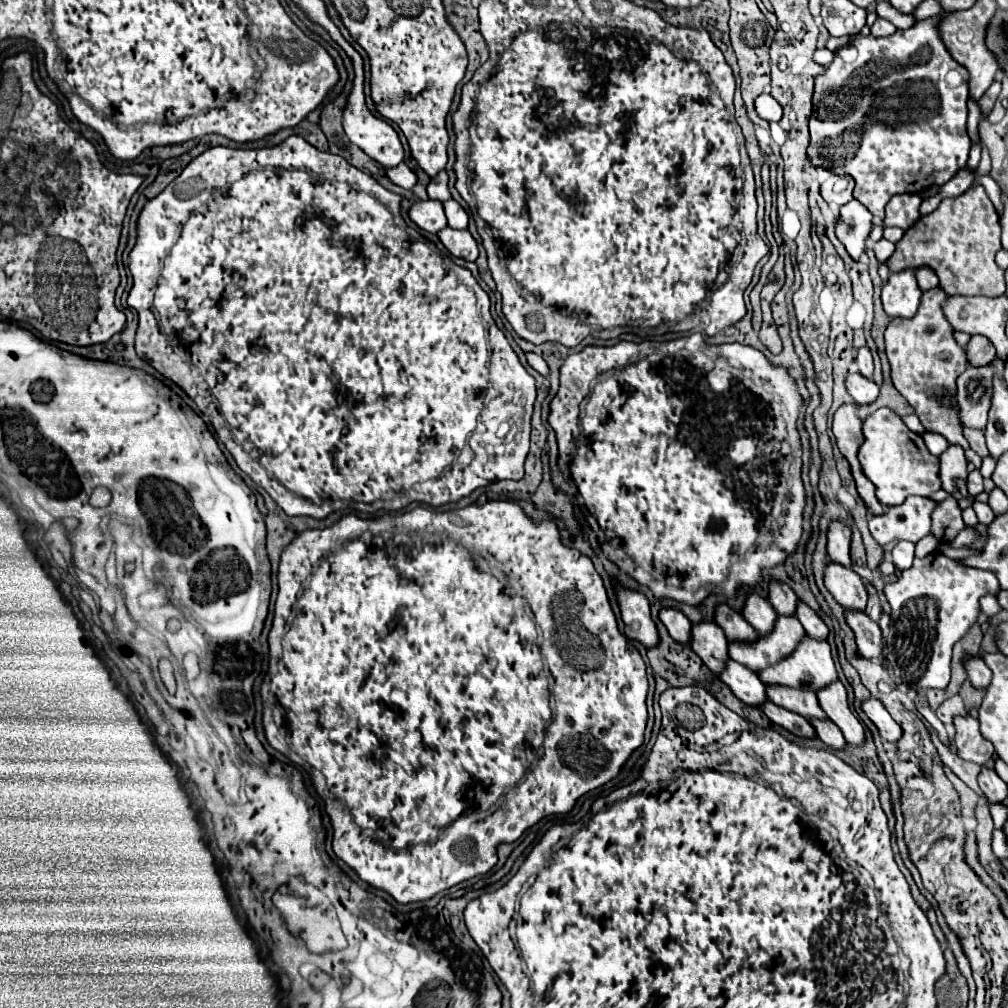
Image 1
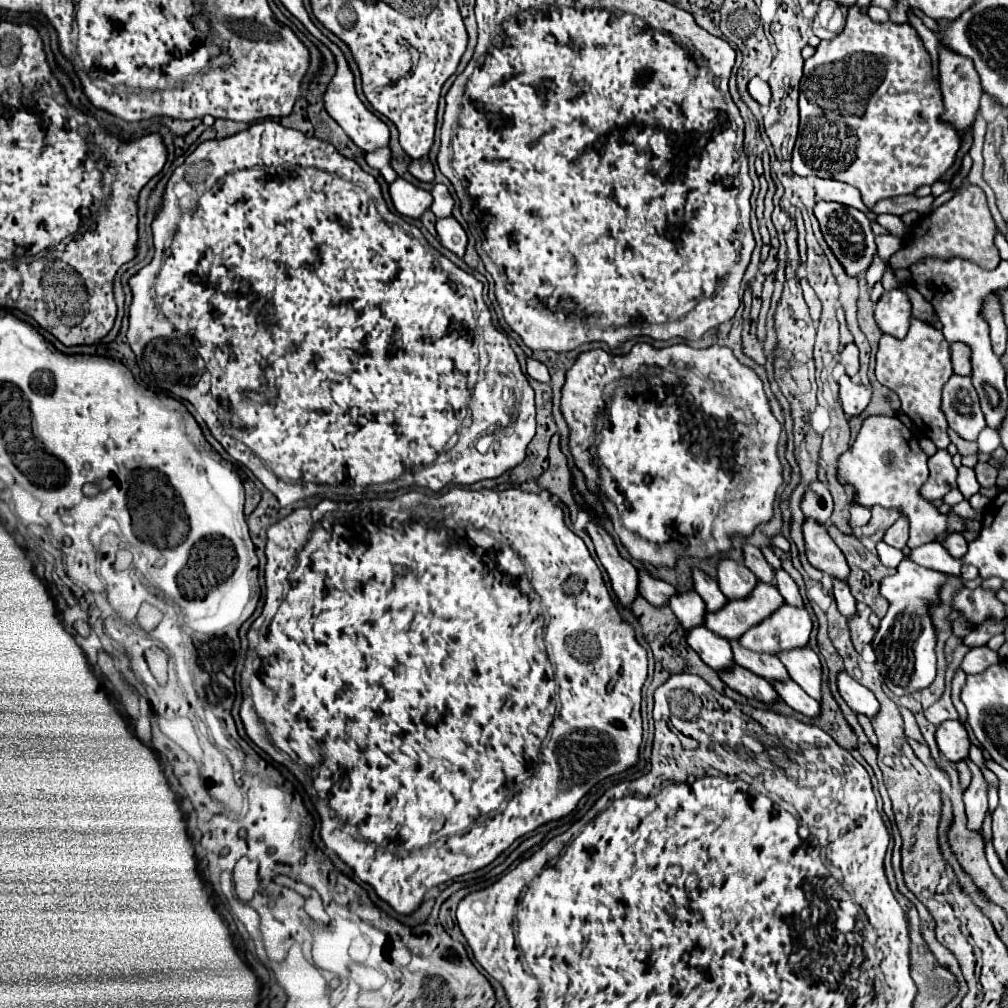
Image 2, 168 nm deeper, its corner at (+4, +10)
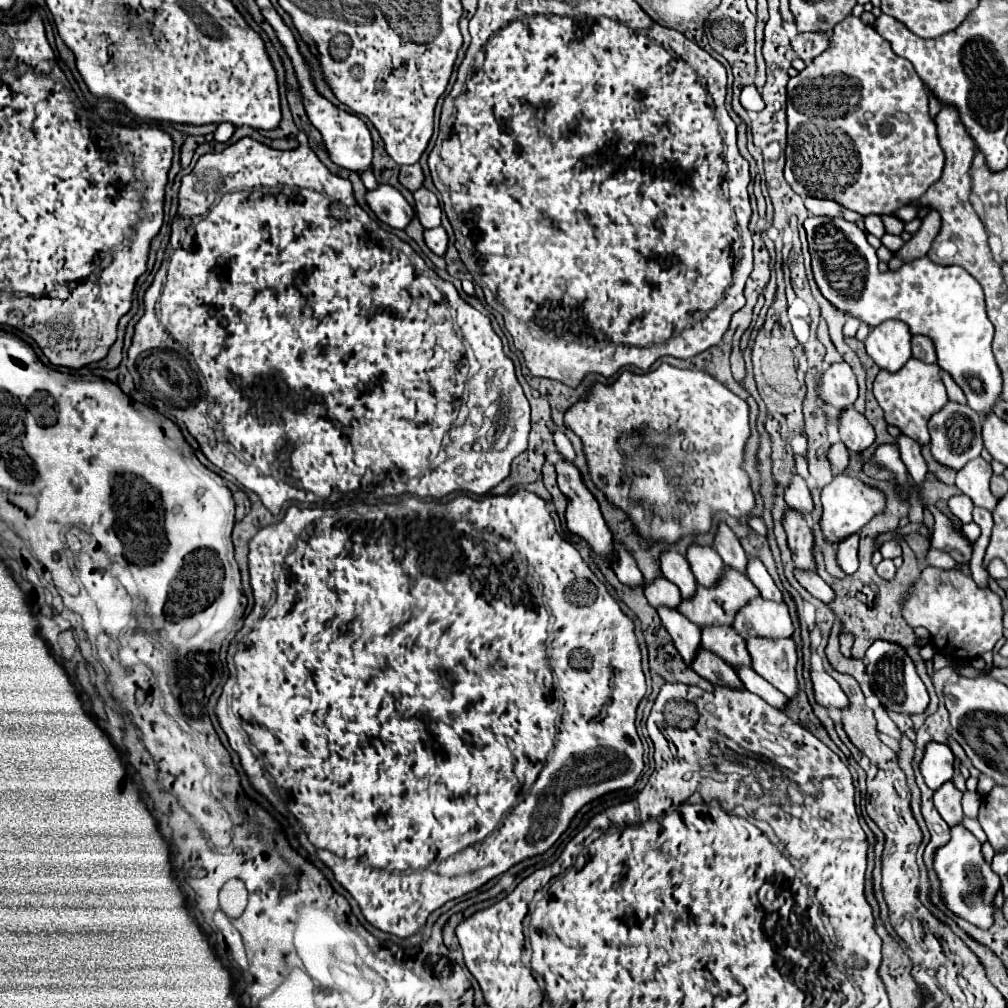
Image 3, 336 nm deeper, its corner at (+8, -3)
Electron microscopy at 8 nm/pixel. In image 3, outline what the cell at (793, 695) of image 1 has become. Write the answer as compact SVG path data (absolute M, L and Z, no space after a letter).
M732 625L702 627L702 647L706 647L708 651L714 651L718 657L722 657L732 667L738 667L740 663L746 663L750 667L744 639L736 633Z

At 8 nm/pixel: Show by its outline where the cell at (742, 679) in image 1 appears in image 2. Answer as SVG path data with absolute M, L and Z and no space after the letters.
M698 626L686 638L690 648L696 650L700 658L716 672L728 672L736 664L730 642L720 638L718 634L712 634L712 630L708 630L706 626Z

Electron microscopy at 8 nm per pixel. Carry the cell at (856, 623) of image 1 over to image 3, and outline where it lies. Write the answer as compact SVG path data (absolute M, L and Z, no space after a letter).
M794 569L794 577L796 581L816 599L830 603L832 601L832 589L814 573L814 571L802 571L802 569Z

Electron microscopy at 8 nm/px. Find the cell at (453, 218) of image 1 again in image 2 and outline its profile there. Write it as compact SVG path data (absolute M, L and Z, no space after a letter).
M436 184L432 188L432 196L434 196L434 202L432 202L432 212L438 216L438 218L444 218L444 216L450 216L452 210L454 210L454 200L448 192L448 188L444 184Z

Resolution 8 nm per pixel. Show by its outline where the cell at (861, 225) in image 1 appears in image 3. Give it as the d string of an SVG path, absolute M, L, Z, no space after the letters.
M808 217L804 221L804 229L808 235L808 247L812 257L812 273L814 281L820 289L820 293L828 299L832 307L838 311L856 317L858 321L866 323L868 327L878 327L880 323L888 319L900 319L910 327L912 335L926 335L932 339L938 367L948 371L952 379L960 385L968 399L968 407L972 407L976 413L986 415L992 411L992 403L998 401L1002 377L1000 369L996 365L996 359L992 355L990 343L994 335L994 327L986 317L986 305L984 305L984 293L980 283L962 267L944 267L930 261L926 255L920 259L912 259L904 263L896 271L887 270L881 272L878 269L878 257L876 249L866 241L866 233L858 229L856 223L848 223L842 217L836 219L824 219L824 217Z

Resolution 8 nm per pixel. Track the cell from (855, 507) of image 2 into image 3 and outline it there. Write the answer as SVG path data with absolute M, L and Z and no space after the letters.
M858 535L844 539L844 543L836 545L838 567L848 575L858 569Z

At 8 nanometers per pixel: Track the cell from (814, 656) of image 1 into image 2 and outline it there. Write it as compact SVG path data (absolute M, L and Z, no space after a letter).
M784 604L776 610L774 618L754 626L740 638L740 646L758 654L778 656L780 652L806 648L812 634L812 618L806 610Z

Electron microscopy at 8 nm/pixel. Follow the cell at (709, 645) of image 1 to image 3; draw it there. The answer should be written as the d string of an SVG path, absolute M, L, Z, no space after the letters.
M656 577L652 583L648 583L644 587L644 597L648 599L648 603L652 607L660 607L660 605L666 605L666 607L678 607L680 603L680 591L678 587L674 587L668 579L664 577Z

